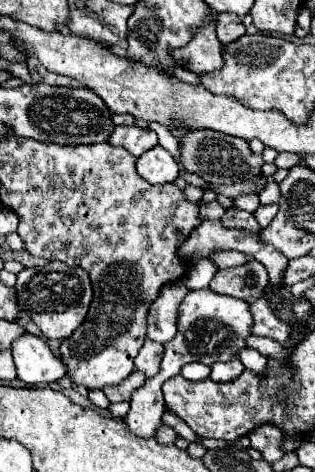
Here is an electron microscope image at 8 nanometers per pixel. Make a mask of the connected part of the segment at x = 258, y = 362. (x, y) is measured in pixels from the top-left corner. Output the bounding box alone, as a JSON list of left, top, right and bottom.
[237,349,267,375]

